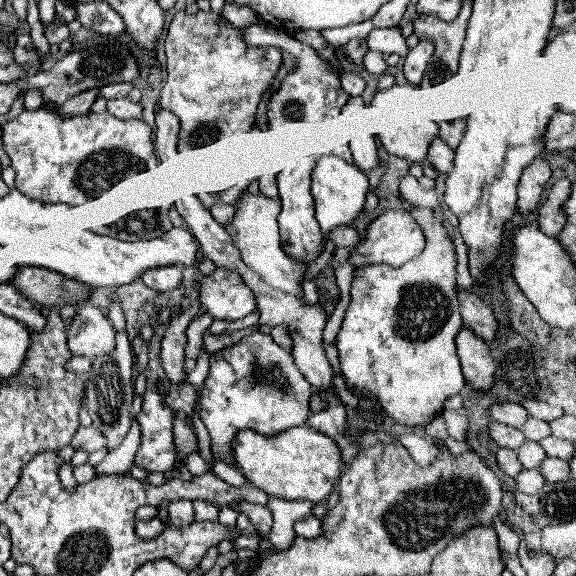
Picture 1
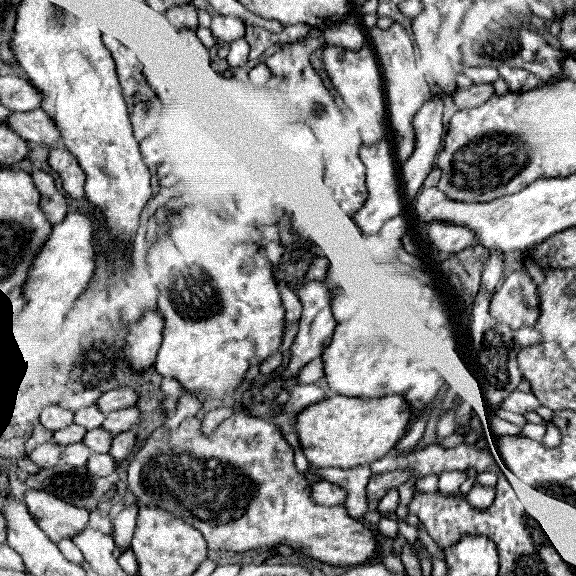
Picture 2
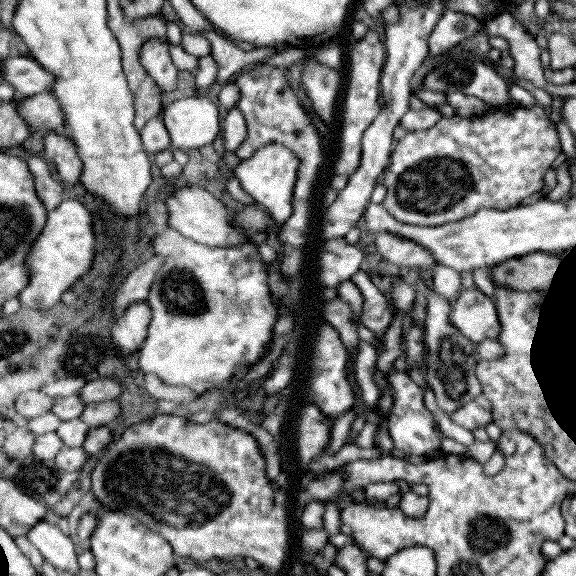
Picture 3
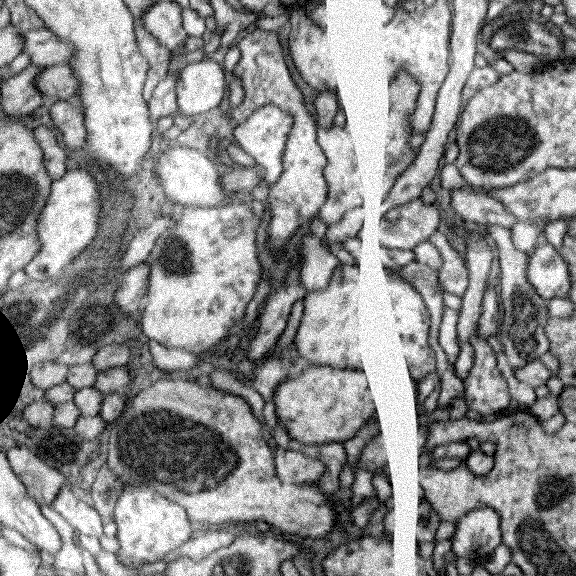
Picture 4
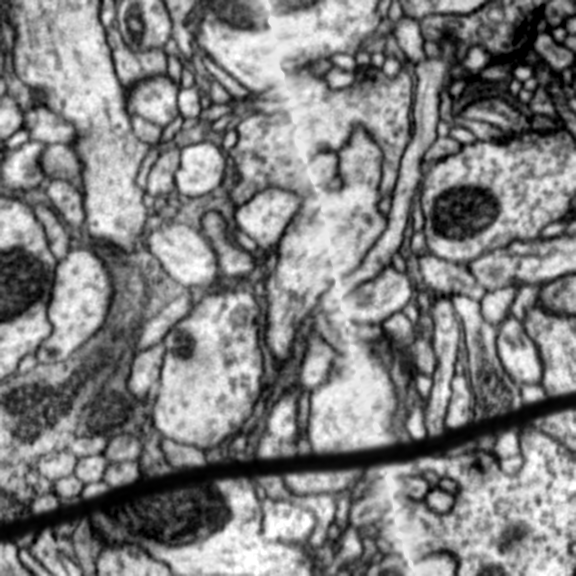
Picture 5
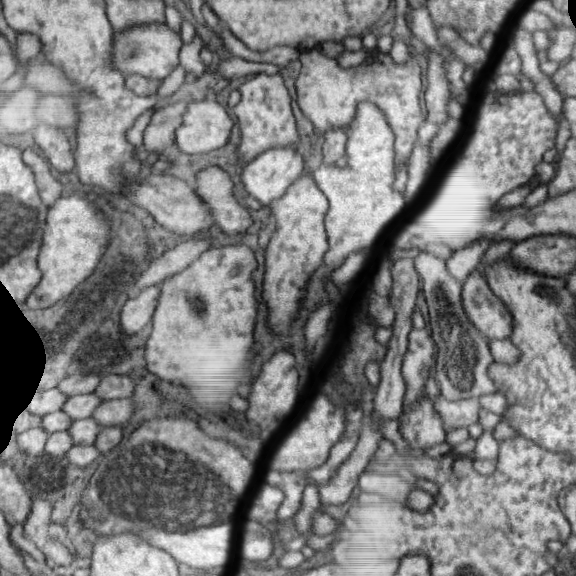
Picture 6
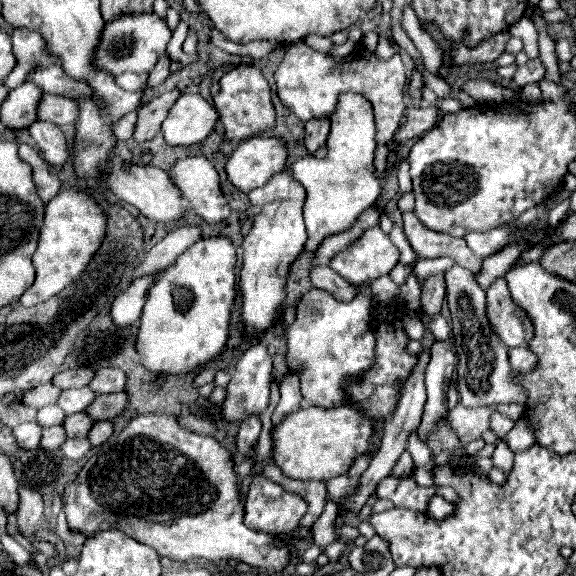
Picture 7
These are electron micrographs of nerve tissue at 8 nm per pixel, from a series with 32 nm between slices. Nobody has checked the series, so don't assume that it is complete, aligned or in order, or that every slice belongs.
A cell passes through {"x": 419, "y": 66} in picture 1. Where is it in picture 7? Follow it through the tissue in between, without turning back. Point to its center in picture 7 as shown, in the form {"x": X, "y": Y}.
{"x": 133, "y": 44}

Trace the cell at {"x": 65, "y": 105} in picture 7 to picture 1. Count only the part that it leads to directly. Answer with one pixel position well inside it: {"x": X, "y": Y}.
{"x": 566, "y": 131}

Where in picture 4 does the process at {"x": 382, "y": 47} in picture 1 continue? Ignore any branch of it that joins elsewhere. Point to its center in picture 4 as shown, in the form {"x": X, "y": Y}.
{"x": 205, "y": 9}

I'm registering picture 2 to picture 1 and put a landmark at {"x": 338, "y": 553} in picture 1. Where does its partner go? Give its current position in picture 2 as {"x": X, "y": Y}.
{"x": 302, "y": 519}

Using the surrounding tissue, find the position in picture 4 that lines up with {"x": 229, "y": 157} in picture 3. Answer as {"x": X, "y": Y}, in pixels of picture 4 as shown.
{"x": 229, "y": 120}

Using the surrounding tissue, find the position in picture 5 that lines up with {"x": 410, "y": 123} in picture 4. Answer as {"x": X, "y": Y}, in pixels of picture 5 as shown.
{"x": 373, "y": 192}

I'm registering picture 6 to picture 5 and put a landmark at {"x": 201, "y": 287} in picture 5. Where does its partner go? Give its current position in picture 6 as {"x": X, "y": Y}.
{"x": 197, "y": 241}

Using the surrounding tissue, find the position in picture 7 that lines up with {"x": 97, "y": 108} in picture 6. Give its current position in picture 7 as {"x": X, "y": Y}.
{"x": 90, "y": 105}

